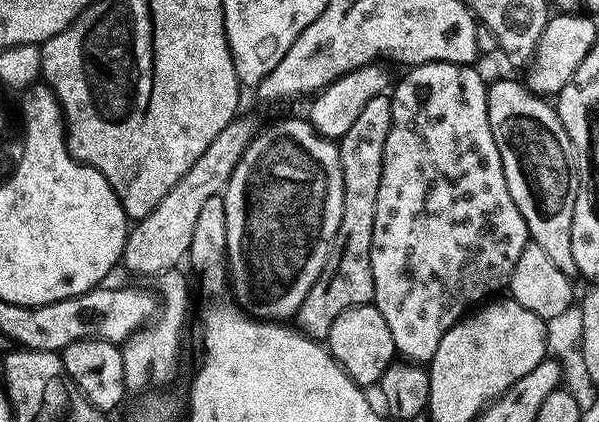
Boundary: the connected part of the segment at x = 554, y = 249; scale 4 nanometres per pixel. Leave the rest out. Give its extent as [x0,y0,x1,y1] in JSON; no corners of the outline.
[488,79,581,273]

